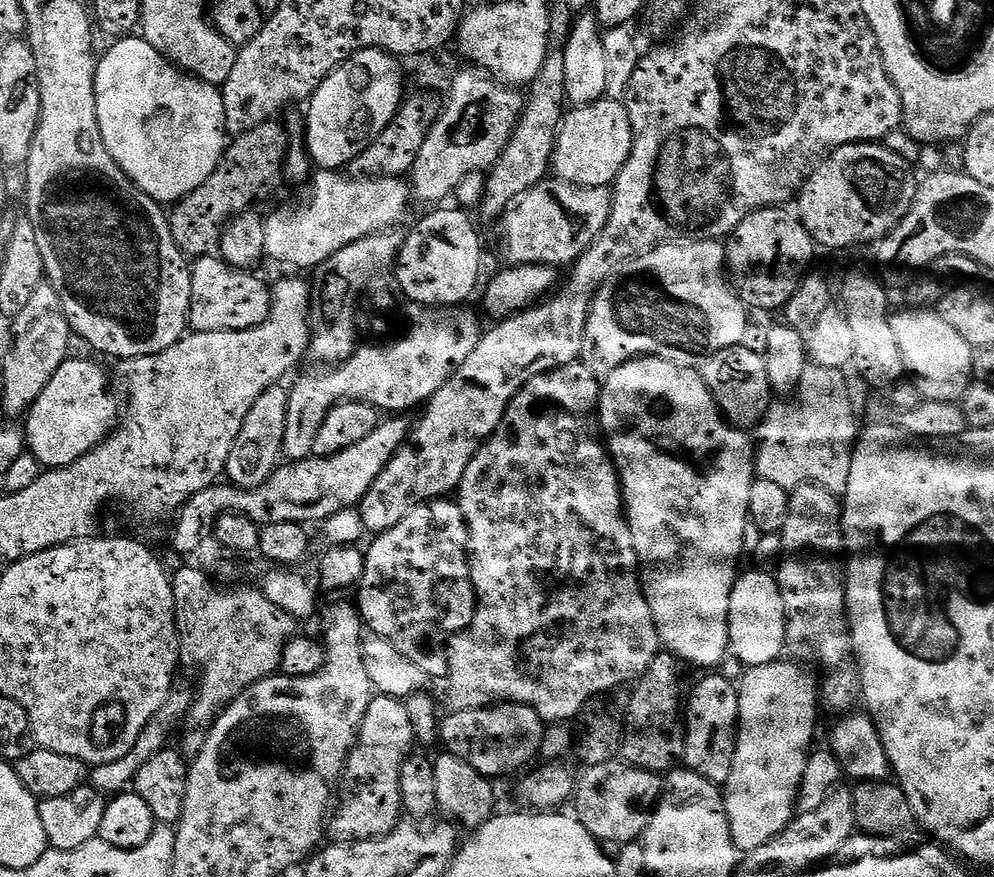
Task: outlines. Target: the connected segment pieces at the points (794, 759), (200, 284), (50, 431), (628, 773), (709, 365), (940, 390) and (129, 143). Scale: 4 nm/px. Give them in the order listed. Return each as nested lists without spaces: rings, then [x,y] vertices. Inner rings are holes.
[[[775,662],[748,668],[744,672],[745,676],[738,680],[740,722],[736,730],[734,762],[730,766],[728,783],[723,785],[722,791],[732,840],[744,854],[758,850],[758,846],[770,842],[792,823],[798,808],[802,774],[806,770],[809,749],[813,747],[811,744],[812,735],[816,732],[816,708],[818,712],[817,677],[812,677],[806,669],[799,668],[796,664],[784,663]]]
[[[216,254],[197,256],[191,261],[188,328],[194,332],[237,332],[264,322],[272,309],[269,285],[251,276],[251,271],[229,267],[224,270],[228,272],[220,272],[220,268],[222,261]]]
[[[69,358],[56,371],[54,378],[50,378],[46,390],[42,390],[42,394],[38,394],[38,398],[31,404],[26,413],[27,420],[28,425],[23,425],[22,431],[30,455],[45,469],[65,468],[97,448],[107,438],[118,423],[118,404],[116,408],[116,396],[108,389],[107,374],[94,361]]]
[[[623,762],[585,767],[583,771],[579,773],[574,793],[574,815],[580,824],[597,842],[605,845],[639,841],[648,825],[648,817],[660,798],[661,777]]]
[[[735,344],[726,350],[713,352],[700,368],[701,376],[725,419],[739,428],[750,428],[758,424],[772,400],[763,355],[757,349],[754,351],[748,347],[746,344]]]
[[[908,306],[905,312],[892,316],[894,342],[898,342],[898,354],[902,356],[905,373],[912,376],[917,397],[934,402],[957,403],[974,382],[972,374],[972,353],[966,338],[958,335],[958,330],[942,318],[938,310],[928,306]]]
[[[132,34],[120,38],[96,65],[96,113],[102,142],[114,162],[136,185],[161,206],[171,206],[184,196],[189,196],[220,165],[226,147],[226,125],[221,89],[207,84],[196,76],[189,76],[170,63],[150,42]]]

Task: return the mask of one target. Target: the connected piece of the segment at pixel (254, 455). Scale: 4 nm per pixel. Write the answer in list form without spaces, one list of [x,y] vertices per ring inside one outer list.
[[[273,386],[264,391],[250,406],[250,414],[246,414],[246,422],[242,422],[242,430],[230,450],[230,458],[226,476],[237,488],[253,488],[266,478],[281,463],[286,434],[286,406],[288,405],[288,388]]]

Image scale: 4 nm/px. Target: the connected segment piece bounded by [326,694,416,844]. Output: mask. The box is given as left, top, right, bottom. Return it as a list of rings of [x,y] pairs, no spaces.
[[[373,695],[362,718],[356,746],[349,754],[346,765],[347,779],[353,780],[352,793],[341,802],[340,809],[338,804],[327,825],[326,836],[329,841],[356,844],[360,840],[373,840],[395,830],[402,820],[402,762],[413,755],[415,744],[414,730],[410,726],[410,717],[406,715],[403,699]]]

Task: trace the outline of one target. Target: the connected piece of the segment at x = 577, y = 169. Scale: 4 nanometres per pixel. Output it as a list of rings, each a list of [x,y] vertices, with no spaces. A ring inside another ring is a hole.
[[[605,98],[589,104],[577,104],[561,115],[550,168],[555,179],[568,184],[608,188],[615,184],[622,166],[626,166],[631,149],[632,127],[621,101]]]

